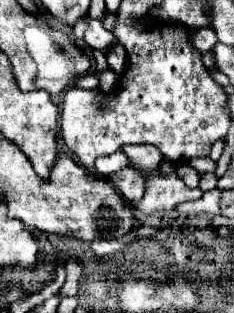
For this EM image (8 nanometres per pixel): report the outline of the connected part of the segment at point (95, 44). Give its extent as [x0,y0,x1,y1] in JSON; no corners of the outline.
[85,20,117,54]

